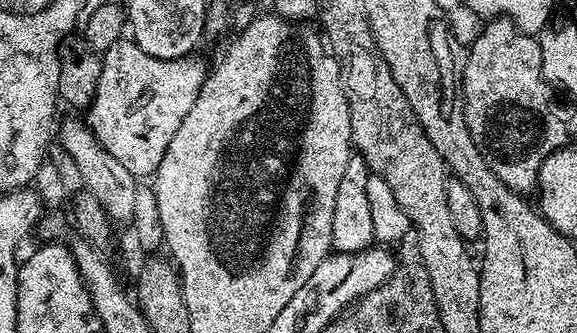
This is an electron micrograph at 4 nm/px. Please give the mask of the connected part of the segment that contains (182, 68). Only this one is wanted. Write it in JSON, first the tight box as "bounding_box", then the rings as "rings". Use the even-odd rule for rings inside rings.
{"bounding_box":[87,37,207,177],"rings":[[[122,37],[117,43],[111,45],[103,54],[101,61],[101,76],[99,77],[99,85],[97,91],[93,94],[93,102],[87,108],[87,124],[93,131],[95,137],[101,142],[101,145],[111,153],[112,157],[123,163],[124,168],[129,169],[136,177],[142,175],[152,176],[156,172],[157,167],[163,161],[163,157],[167,153],[167,147],[171,145],[171,139],[175,137],[175,129],[179,129],[179,125],[183,121],[183,117],[187,117],[187,112],[191,109],[191,105],[195,105],[195,101],[201,92],[201,86],[205,83],[207,74],[207,66],[201,59],[197,59],[196,54],[186,55],[183,59],[160,59],[159,57],[151,57],[151,53],[143,53],[143,49],[139,49],[139,45],[133,42],[132,38]]]}

